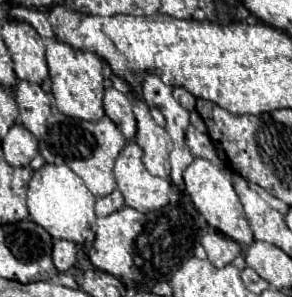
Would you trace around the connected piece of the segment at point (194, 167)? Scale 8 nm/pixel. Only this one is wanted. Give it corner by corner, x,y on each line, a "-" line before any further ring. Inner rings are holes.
194,158
192,164
184,170
184,190
192,198
198,212
204,216
204,220
214,228
230,236
232,240
240,244
250,244
254,240
254,234
250,230
250,224
246,222
246,216
242,212
242,204
238,200
238,194
234,190
232,180
222,172
220,166
212,164
206,158

